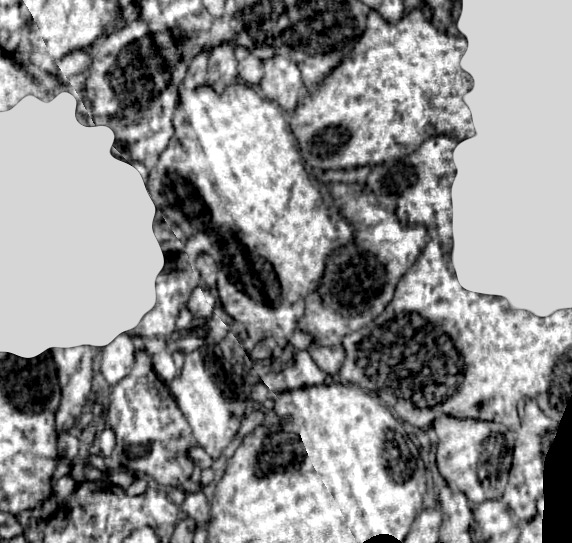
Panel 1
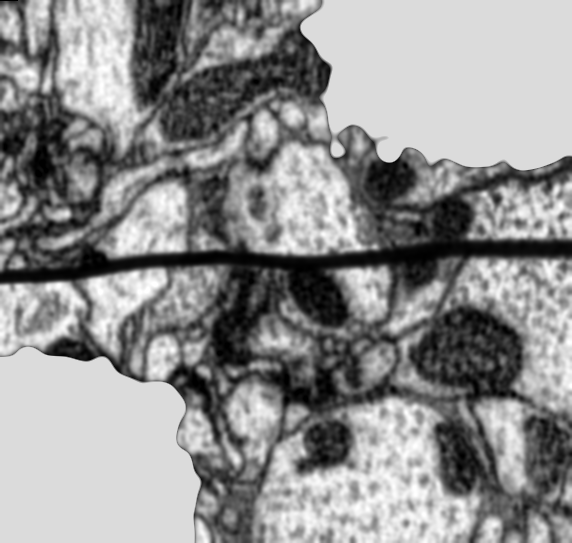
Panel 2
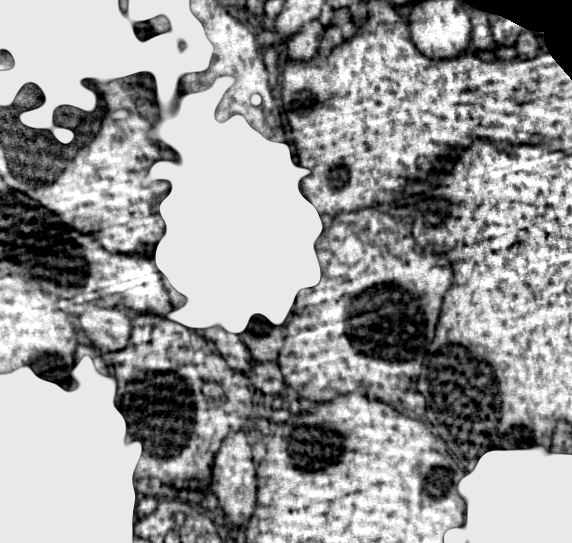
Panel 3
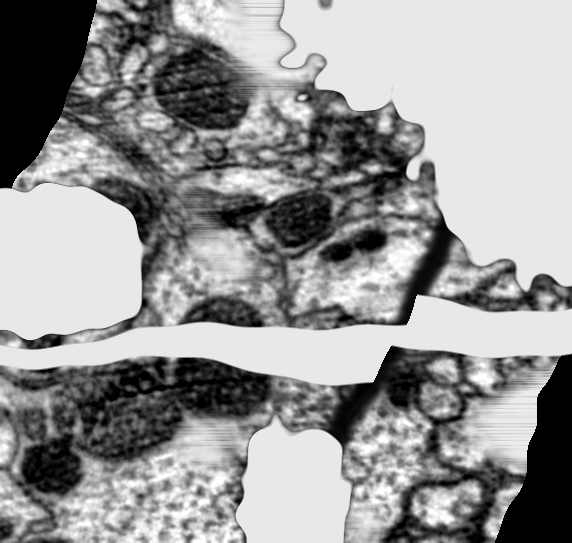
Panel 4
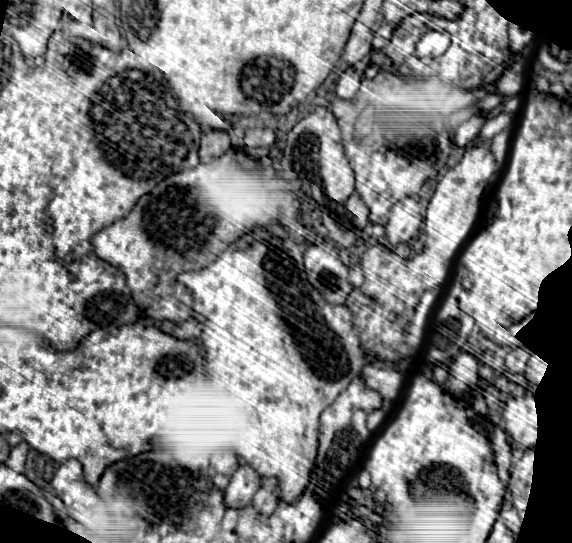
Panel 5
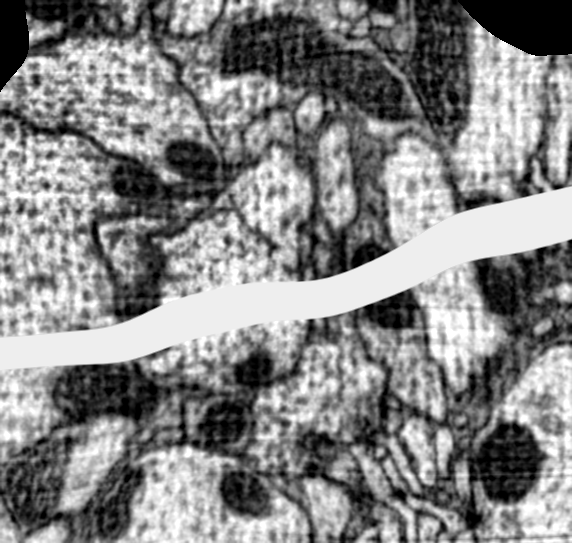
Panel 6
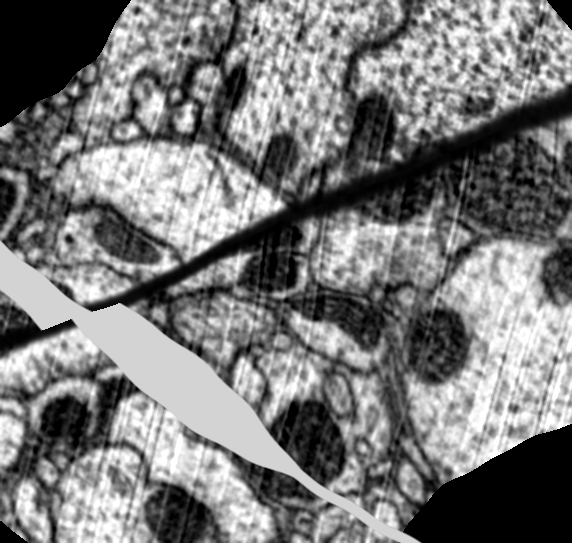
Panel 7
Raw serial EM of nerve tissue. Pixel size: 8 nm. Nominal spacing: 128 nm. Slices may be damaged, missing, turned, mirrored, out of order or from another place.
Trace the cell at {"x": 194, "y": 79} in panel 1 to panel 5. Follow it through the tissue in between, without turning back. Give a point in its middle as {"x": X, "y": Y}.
{"x": 264, "y": 501}

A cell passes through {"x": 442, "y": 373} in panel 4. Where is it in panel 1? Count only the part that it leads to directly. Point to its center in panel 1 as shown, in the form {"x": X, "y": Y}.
{"x": 251, "y": 69}

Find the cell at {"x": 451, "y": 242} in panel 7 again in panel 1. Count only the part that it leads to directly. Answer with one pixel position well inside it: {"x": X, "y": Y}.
{"x": 330, "y": 360}

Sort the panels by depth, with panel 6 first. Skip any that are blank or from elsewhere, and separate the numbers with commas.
6, 2, 1, 5, 7, 4, 3

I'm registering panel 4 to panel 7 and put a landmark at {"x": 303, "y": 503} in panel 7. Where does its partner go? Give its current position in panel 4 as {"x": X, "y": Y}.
{"x": 171, "y": 58}

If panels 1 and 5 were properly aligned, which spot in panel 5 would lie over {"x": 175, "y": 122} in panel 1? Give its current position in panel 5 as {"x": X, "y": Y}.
{"x": 315, "y": 423}

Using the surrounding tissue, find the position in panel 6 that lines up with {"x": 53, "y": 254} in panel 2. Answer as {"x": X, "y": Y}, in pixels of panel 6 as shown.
{"x": 546, "y": 311}

